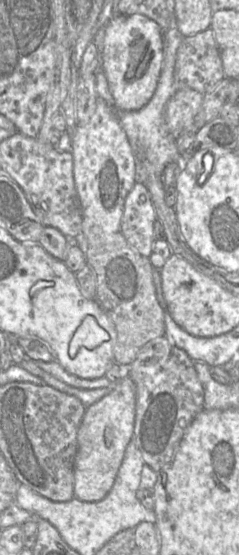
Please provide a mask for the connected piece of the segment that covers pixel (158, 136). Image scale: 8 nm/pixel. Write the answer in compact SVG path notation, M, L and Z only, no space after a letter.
M172 28L167 34L164 34L164 59L157 88L150 101L141 109L135 111L123 111L118 109L110 92L106 75L101 67L95 75L95 87L97 94L105 100L107 105L116 114L121 127L129 139L136 158L144 158L147 160L160 176L162 176L165 167L170 162L177 160L180 156L176 146L176 135L167 131L163 114L166 103L178 91L178 83L174 79L173 73L176 61L176 52L182 38L183 36L175 28Z

